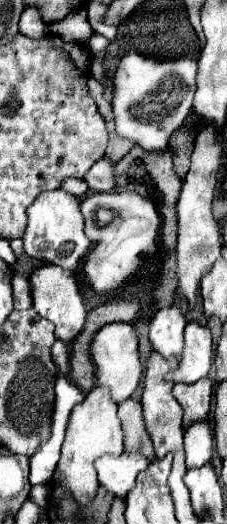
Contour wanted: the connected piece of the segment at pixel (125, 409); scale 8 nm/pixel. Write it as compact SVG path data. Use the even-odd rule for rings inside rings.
M126 398L124 402L118 404L118 418L122 420L122 430L124 430L124 450L126 452L144 452L148 460L154 460L154 448L152 440L146 432L144 418L142 418L142 406L140 402Z

